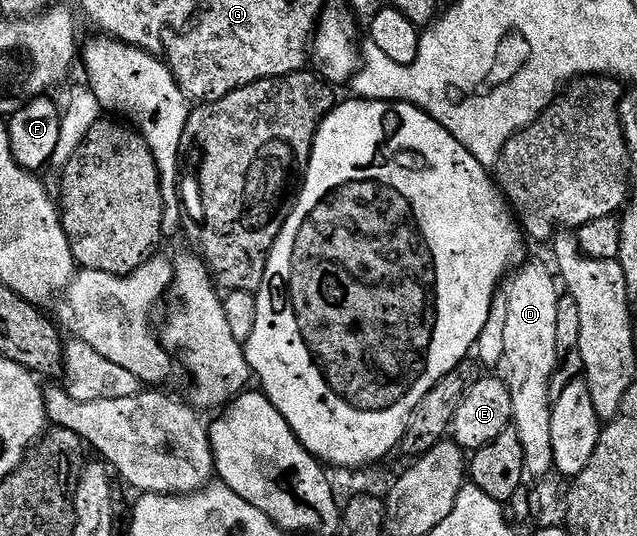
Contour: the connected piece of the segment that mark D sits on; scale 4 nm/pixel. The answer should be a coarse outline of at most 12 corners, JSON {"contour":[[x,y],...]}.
{"contour":[[509,280],[504,367],[526,474],[554,471],[550,379],[560,283]]}

